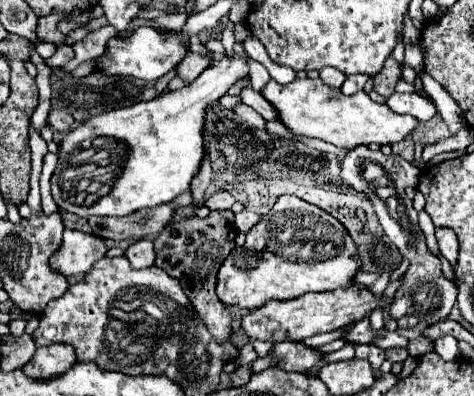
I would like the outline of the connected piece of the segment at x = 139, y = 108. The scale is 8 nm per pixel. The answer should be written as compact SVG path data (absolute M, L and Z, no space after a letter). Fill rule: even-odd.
M247 53L225 55L223 59L209 65L191 85L179 91L167 91L151 101L141 101L125 109L113 109L101 113L101 117L91 117L89 121L75 125L59 141L59 163L51 175L51 195L61 211L69 211L77 217L89 219L91 215L117 215L125 217L143 207L155 207L161 203L171 203L177 195L189 189L201 159L203 159L203 129L205 129L205 107L227 93L227 89L239 79L249 75ZM63 177L75 177L69 185L61 187Z

